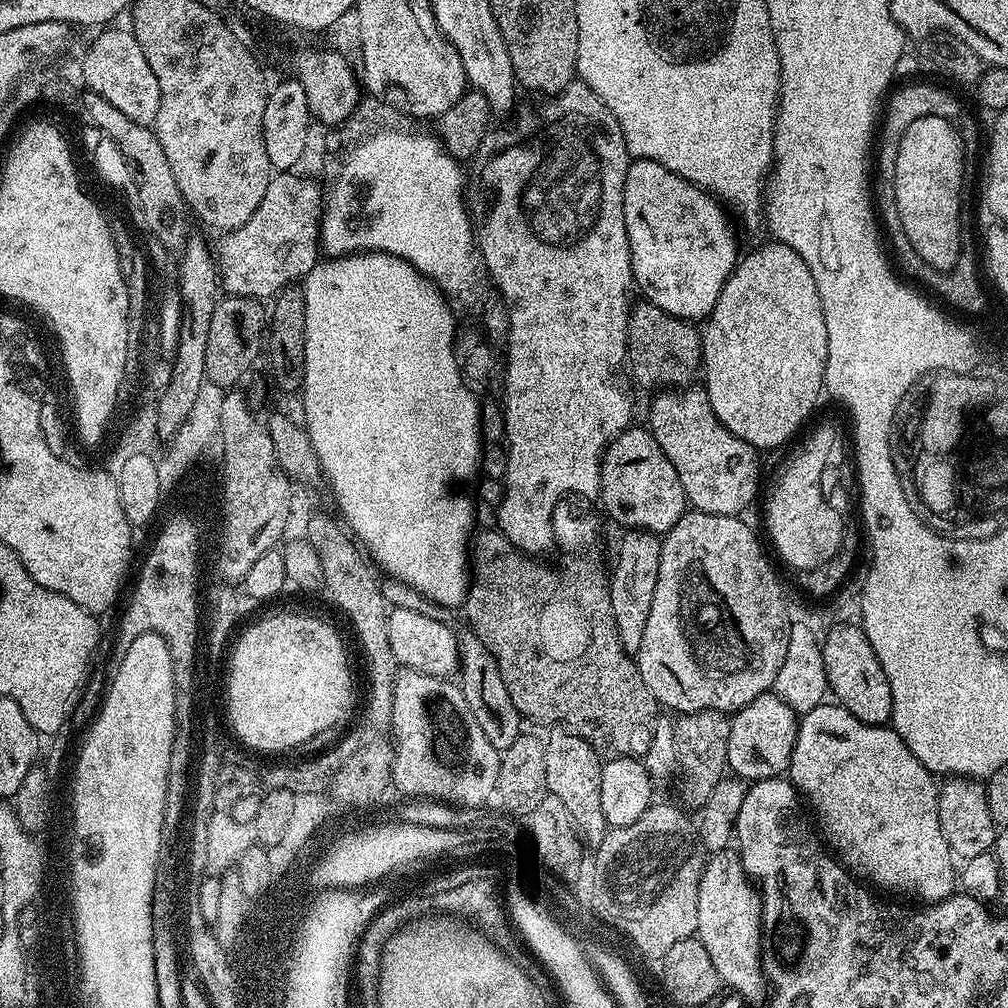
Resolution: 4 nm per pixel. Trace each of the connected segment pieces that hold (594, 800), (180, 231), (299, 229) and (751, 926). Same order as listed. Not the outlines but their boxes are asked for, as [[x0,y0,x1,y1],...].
[[546,730,608,846],[79,90,190,250],[217,173,324,297],[696,858,766,1005]]

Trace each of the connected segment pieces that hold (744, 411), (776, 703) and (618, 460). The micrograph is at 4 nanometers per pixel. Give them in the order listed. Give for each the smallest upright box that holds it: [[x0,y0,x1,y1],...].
[[702,242,828,450],[727,691,798,782],[599,426,686,534]]

